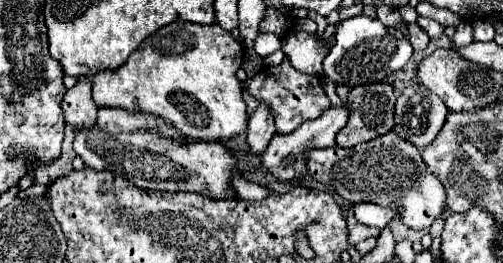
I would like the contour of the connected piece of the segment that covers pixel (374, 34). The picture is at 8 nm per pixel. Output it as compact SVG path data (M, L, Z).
M356 16L340 22L334 38L336 44L324 58L324 74L336 84L344 84L350 88L386 80L392 72L404 68L412 56L412 46L408 40L392 36L380 20L368 16Z

